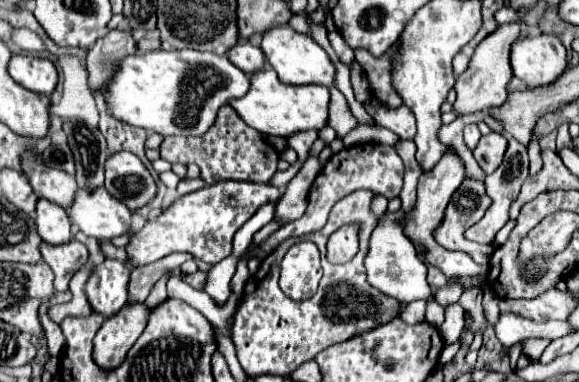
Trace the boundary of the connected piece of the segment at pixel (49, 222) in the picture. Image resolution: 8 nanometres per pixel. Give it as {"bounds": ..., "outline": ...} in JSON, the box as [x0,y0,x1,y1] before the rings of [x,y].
{"bounds":[35,198,73,244],"outline":[[[39,198],[35,212],[37,212],[37,218],[35,218],[37,232],[47,244],[65,244],[67,240],[73,238],[65,208],[45,198]]]}

